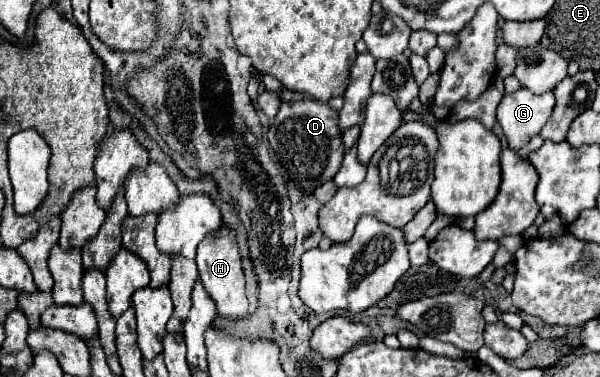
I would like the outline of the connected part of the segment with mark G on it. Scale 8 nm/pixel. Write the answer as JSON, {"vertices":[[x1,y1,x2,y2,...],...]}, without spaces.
{"vertices":[[520,88,506,94,498,106,498,122,504,128,508,146,520,150,536,136,554,110,554,94,534,94,528,88]]}

